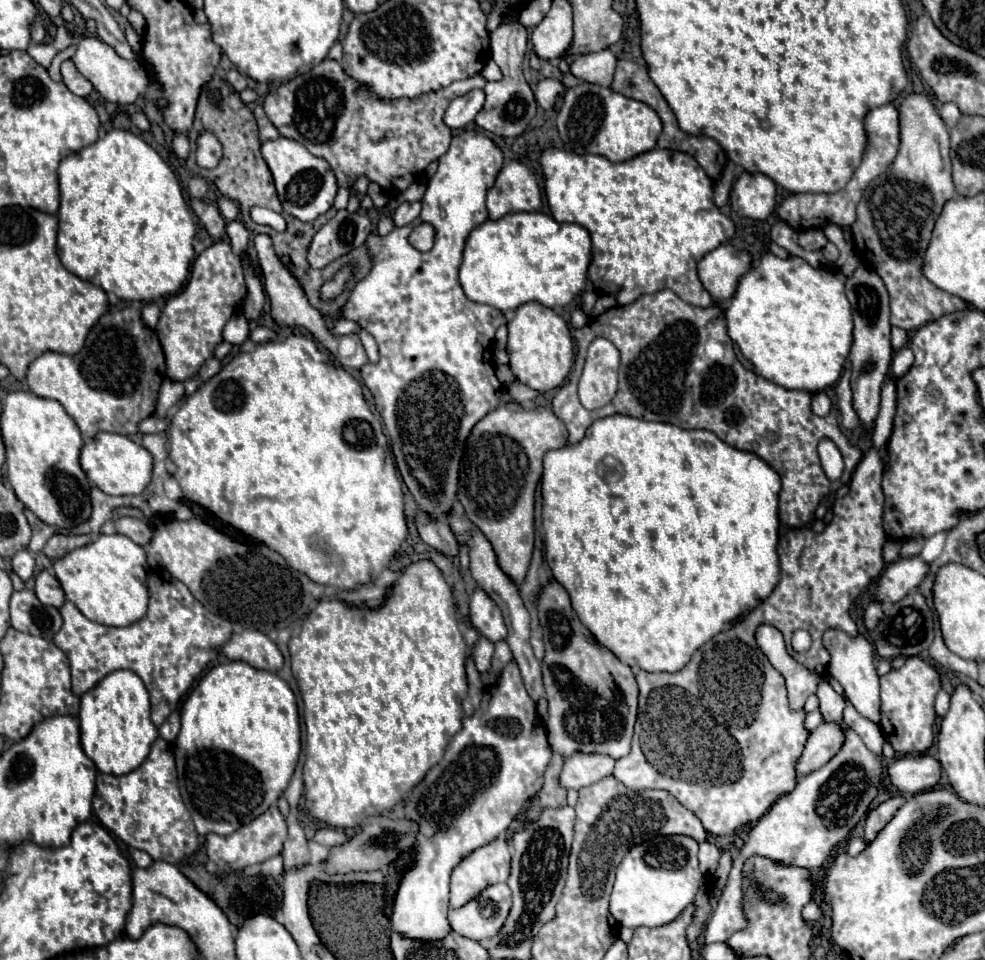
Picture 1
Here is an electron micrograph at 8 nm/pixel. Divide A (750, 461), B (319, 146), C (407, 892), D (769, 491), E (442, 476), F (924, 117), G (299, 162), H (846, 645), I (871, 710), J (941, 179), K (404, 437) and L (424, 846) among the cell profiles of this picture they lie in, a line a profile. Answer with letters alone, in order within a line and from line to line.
A D
B
C L
E K
F J
G
H I

